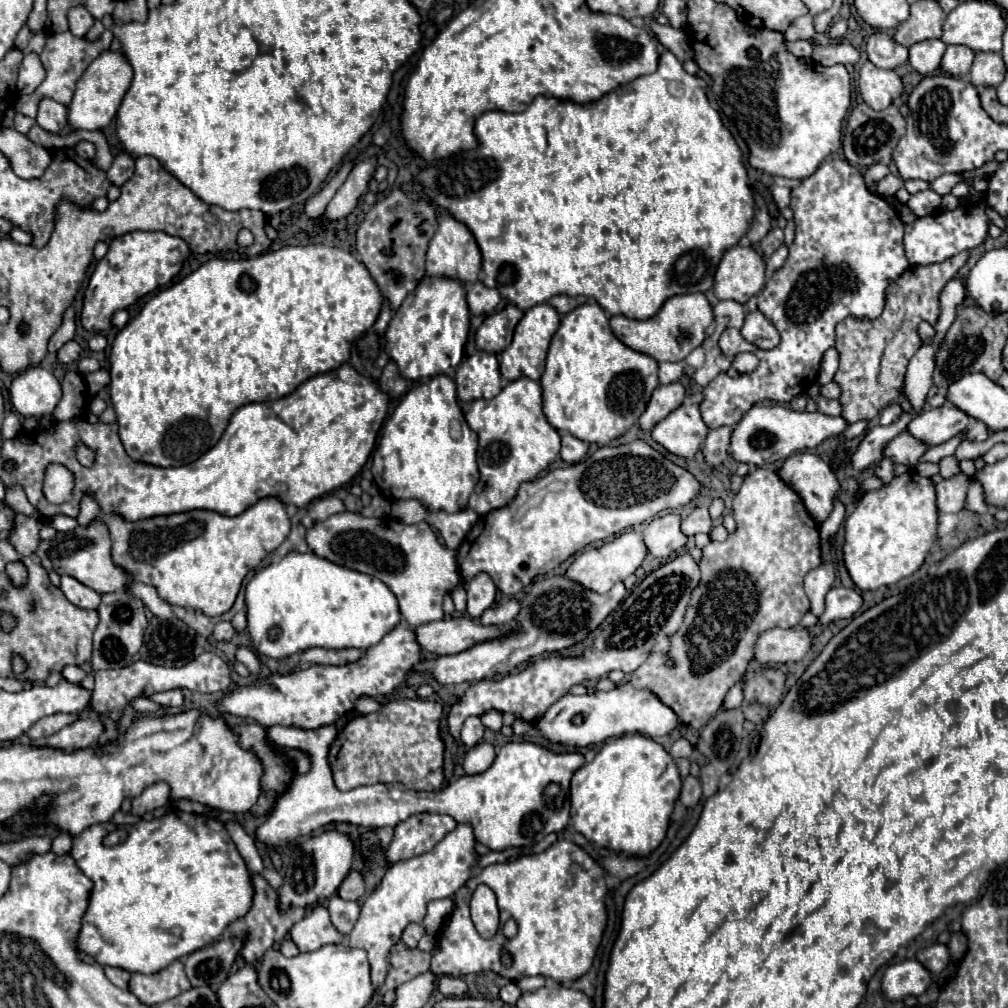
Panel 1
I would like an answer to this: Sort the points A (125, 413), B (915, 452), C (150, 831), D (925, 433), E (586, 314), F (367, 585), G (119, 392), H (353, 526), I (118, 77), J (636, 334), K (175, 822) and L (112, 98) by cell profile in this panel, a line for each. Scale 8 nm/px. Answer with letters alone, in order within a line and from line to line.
A G
B
C K
D
E
F
H
I L
J

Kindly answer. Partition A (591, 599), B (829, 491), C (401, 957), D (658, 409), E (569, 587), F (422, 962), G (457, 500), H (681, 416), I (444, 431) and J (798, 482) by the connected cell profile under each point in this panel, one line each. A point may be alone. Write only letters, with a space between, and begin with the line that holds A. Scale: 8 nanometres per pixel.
A E
B J
C F
D
G I
H

